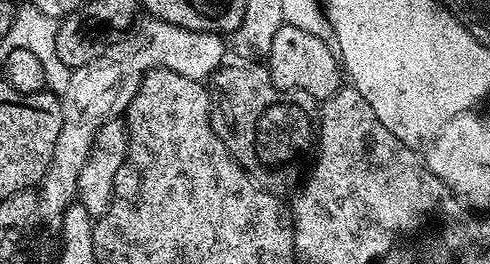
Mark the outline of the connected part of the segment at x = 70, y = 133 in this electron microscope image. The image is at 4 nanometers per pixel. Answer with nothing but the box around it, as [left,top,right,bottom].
[41,22,223,214]

